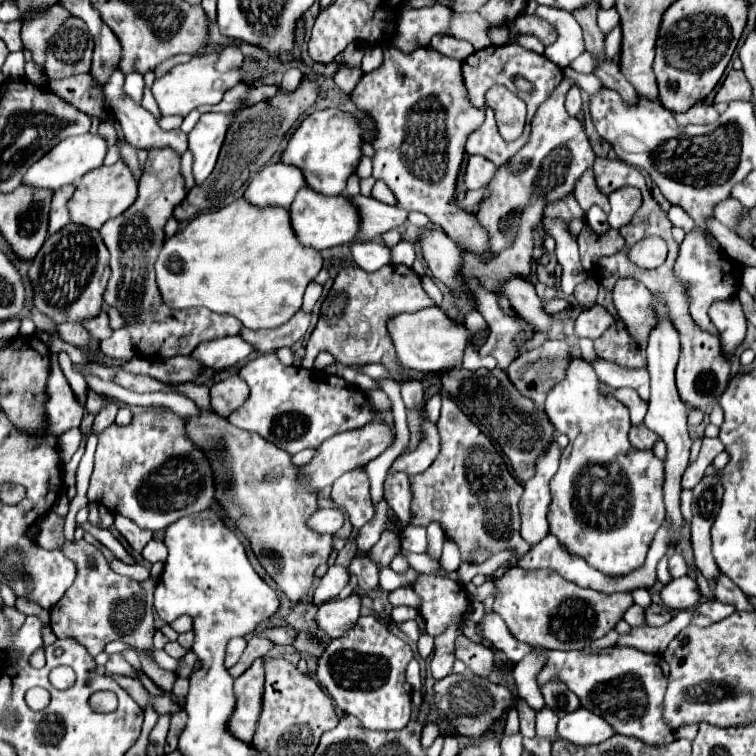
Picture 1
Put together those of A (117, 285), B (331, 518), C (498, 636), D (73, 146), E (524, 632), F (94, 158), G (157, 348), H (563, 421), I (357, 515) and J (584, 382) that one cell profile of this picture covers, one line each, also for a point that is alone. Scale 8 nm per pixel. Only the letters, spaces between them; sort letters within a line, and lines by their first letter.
A G
B
C
D F
E
H J
I

